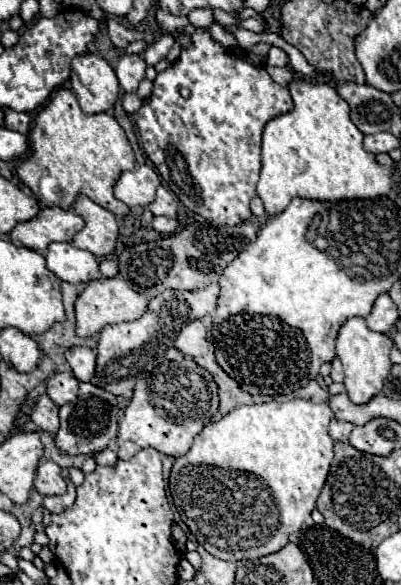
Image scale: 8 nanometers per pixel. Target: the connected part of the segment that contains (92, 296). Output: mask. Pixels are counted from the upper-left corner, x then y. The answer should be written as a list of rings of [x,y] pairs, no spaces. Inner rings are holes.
[[[107,278],[107,280],[95,280],[89,282],[83,294],[77,298],[75,312],[77,312],[77,334],[79,336],[97,336],[103,326],[113,322],[127,322],[139,318],[147,310],[147,298],[143,298],[139,292],[131,290],[129,282],[125,278]]]

